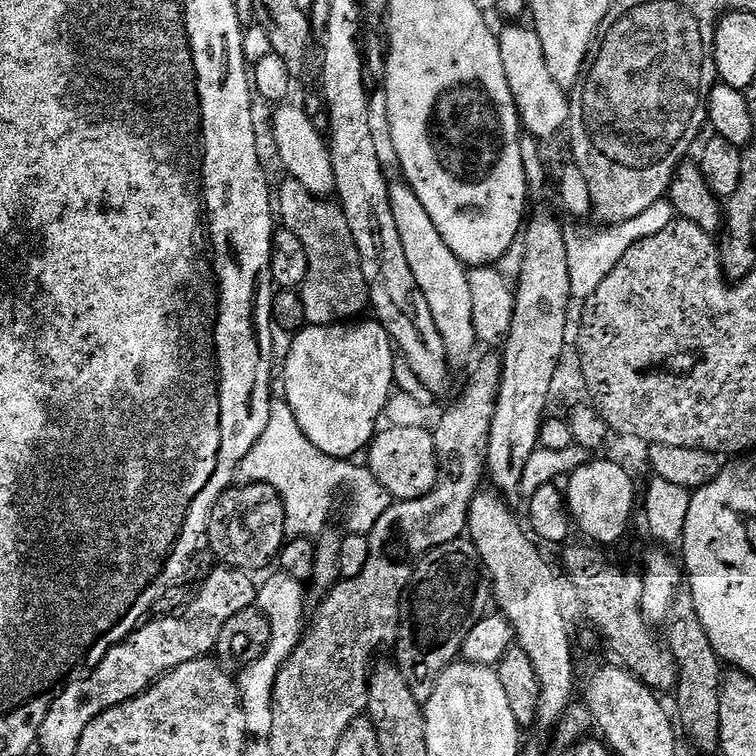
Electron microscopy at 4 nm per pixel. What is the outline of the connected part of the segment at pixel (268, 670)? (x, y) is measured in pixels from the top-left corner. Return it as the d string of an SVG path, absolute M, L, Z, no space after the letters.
M276 570L273 576L268 576L259 585L255 607L270 622L272 637L268 643L267 650L258 658L258 662L248 665L239 673L238 683L240 685L240 701L246 714L246 726L249 737L264 736L271 737L274 726L274 710L272 709L272 695L274 684L282 666L290 658L290 654L299 646L306 632L306 620L304 624L304 588L305 581L298 578L290 578L290 574Z

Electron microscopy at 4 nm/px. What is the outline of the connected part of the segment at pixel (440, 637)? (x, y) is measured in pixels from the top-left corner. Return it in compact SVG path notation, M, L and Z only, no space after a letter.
M471 539L444 543L425 553L421 560L413 569L406 603L401 611L394 662L413 691L414 698L423 706L433 696L438 677L461 655L470 630L487 615L486 606L490 600L487 595L478 596L478 574L482 565Z

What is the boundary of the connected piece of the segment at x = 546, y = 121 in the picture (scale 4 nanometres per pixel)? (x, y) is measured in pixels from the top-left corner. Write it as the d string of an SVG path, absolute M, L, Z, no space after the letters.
M512 22L509 28L499 29L498 39L502 50L502 67L506 69L506 82L510 82L510 94L514 94L516 108L520 111L520 122L527 135L547 142L551 136L565 131L568 123L569 97L565 89L550 78L550 66L546 66L546 54L542 54L542 42L531 27L519 28Z

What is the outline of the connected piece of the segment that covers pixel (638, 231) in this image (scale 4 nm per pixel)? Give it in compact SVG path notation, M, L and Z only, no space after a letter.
M665 198L654 202L654 206L650 206L650 210L642 210L642 214L638 214L638 218L630 218L630 222L613 224L600 230L604 232L592 232L589 236L569 235L567 237L568 266L573 297L580 302L588 300L590 294L594 294L594 290L598 290L598 286L602 286L606 274L610 274L610 270L614 270L614 266L618 266L618 262L622 262L622 254L626 254L626 250L630 250L630 246L642 242L642 238L650 238L654 234L658 234L658 230L666 230L666 226L670 226L670 222L675 219L677 219L677 214L672 209L672 202Z

